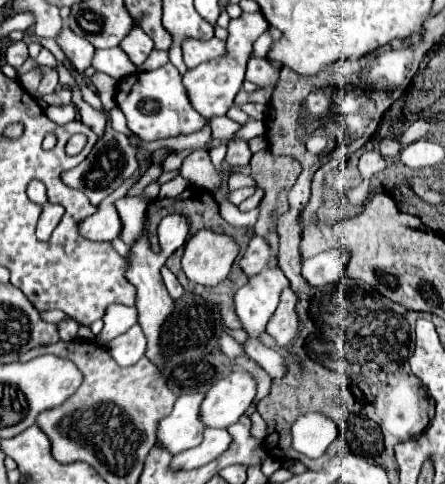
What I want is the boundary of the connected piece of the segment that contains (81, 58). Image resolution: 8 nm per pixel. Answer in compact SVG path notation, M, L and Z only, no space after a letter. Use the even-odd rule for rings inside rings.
M68 26L62 28L62 32L60 32L60 36L58 36L56 42L64 50L64 54L74 62L74 66L76 66L76 70L80 74L84 74L84 70L92 66L92 58L94 58L96 48L90 46L88 40L76 36Z

